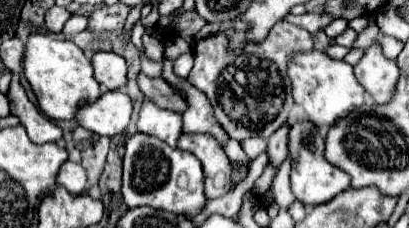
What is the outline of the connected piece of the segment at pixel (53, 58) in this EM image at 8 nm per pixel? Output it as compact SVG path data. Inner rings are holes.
M32 33L26 43L26 53L22 59L24 75L32 85L38 105L50 119L74 119L82 103L96 101L102 95L102 87L94 79L94 69L90 59L72 41L52 39L44 33Z

